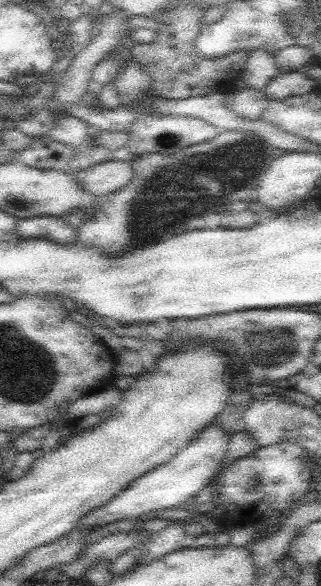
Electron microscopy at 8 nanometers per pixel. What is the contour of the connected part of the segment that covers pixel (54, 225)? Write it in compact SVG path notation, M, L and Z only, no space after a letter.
M52 216L20 220L18 236L22 240L52 240L62 246L78 244L76 228L70 228L64 218L52 218Z

